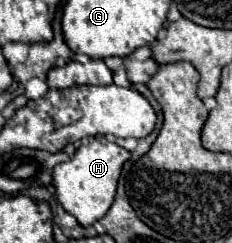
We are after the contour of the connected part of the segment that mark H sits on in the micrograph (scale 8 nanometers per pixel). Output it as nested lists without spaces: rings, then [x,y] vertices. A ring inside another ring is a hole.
[[[103,135],[87,139],[67,163],[59,163],[53,169],[53,185],[57,189],[57,201],[83,227],[93,225],[95,221],[105,217],[109,207],[113,205],[115,191],[117,191],[117,181],[119,181],[123,163],[129,157],[131,157],[129,151],[125,151],[117,143],[107,141]]]

